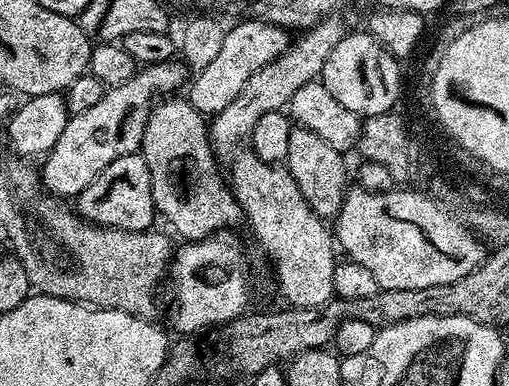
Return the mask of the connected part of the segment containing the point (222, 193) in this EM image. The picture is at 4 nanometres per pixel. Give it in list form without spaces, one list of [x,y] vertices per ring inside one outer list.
[[[164,97],[153,106],[142,133],[139,154],[144,156],[146,169],[150,169],[150,185],[157,212],[178,234],[181,240],[206,239],[225,230],[224,223],[241,222],[242,212],[238,201],[232,195],[231,186],[220,176],[221,164],[212,149],[210,127],[205,116],[184,97]]]

